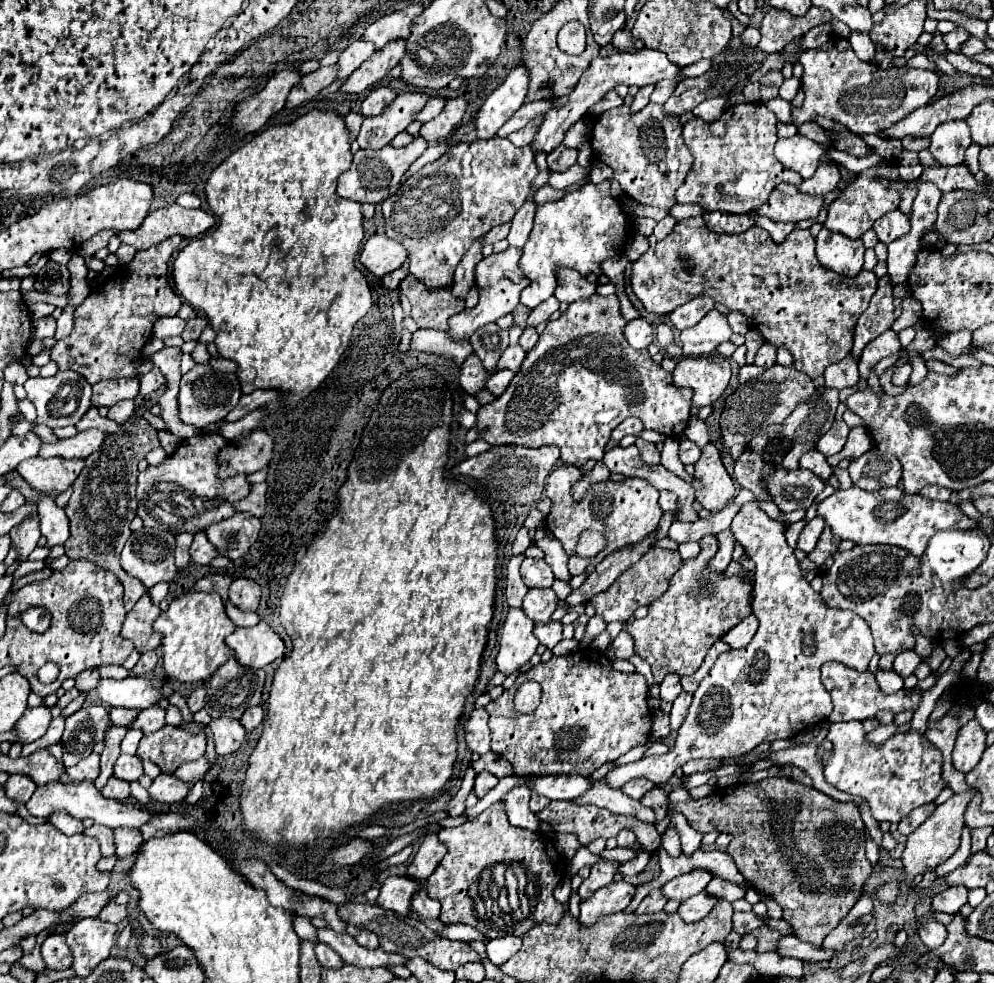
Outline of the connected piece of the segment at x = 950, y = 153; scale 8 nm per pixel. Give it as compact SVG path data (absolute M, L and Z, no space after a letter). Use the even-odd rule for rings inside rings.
M965 119L945 121L931 135L929 151L939 165L961 165L965 149L971 145L971 133Z

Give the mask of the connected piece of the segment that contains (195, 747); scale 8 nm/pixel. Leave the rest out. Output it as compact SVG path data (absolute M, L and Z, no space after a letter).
M165 725L141 739L137 757L153 761L163 773L173 773L183 761L203 757L205 745L207 741L203 733L191 733L181 727Z

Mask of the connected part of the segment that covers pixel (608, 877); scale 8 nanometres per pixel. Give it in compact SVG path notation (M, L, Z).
M597 861L593 867L591 867L591 875L581 883L579 887L579 895L581 899L587 899L591 897L597 889L609 885L613 881L613 875L619 867L619 861Z

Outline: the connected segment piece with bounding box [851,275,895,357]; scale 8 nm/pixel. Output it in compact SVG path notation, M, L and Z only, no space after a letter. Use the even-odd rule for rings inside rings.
M889 277L879 279L879 287L867 307L867 311L859 317L859 323L855 327L855 343L853 343L853 355L861 357L861 351L869 341L891 329L895 323L893 315L893 287L889 283Z

